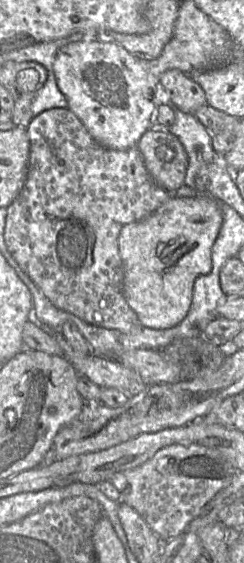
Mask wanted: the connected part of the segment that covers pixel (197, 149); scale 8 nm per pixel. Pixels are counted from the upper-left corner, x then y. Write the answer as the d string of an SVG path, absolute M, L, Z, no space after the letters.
M172 106L175 122L167 127L169 132L180 140L188 155L188 167L185 176L187 186L195 188L195 177L202 167L208 167L219 156L213 149L212 135L194 114L180 111Z

